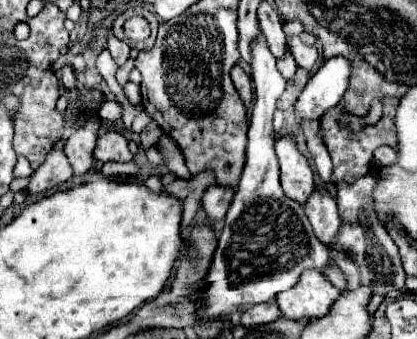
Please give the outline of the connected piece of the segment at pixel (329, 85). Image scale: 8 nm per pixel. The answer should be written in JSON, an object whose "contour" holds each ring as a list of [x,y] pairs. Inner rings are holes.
{"contour":[[[332,57],[328,59],[316,73],[310,77],[308,85],[300,93],[294,113],[298,125],[302,125],[304,119],[320,119],[324,111],[338,105],[344,91],[348,89],[348,77],[350,77],[350,61],[344,57]]]}

